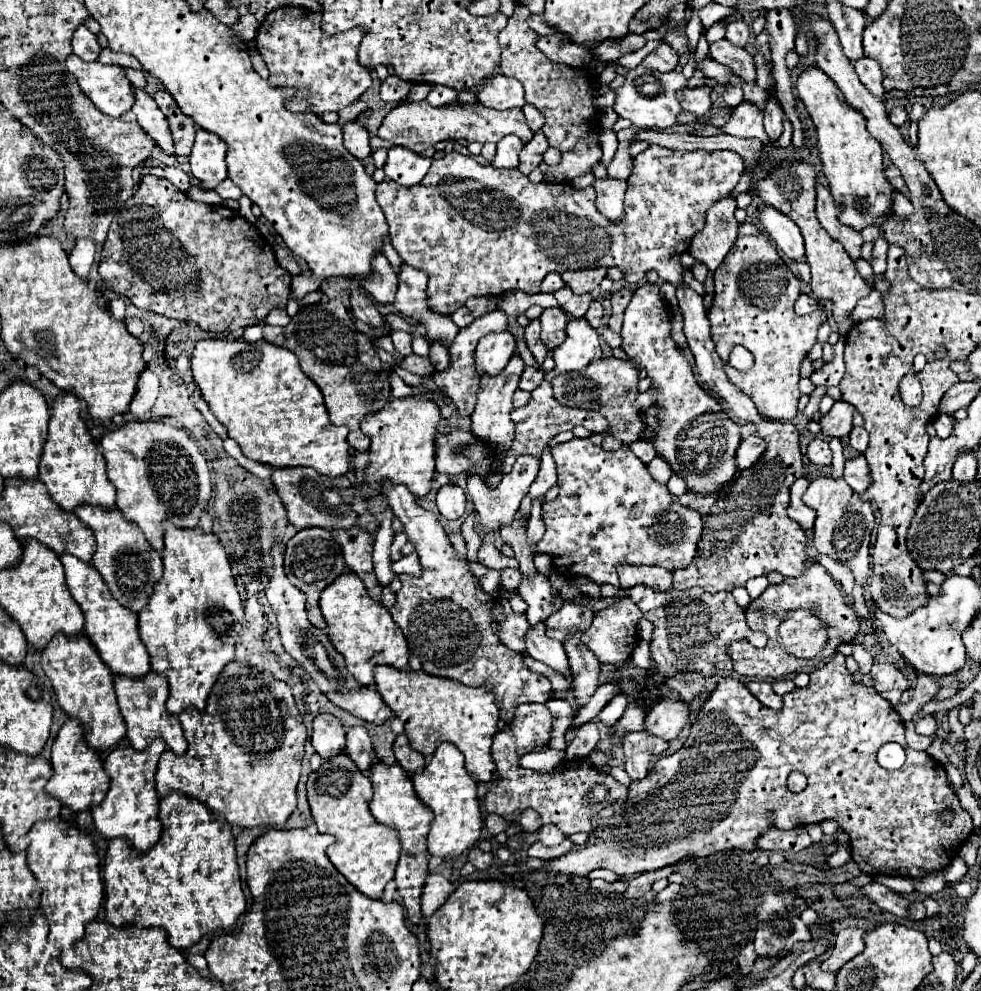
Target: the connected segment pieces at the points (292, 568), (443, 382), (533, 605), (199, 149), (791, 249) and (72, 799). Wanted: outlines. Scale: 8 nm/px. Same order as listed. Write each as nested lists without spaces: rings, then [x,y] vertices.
[[[304,528],[294,538],[290,538],[286,542],[284,572],[290,578],[290,582],[300,592],[304,592],[304,596],[306,596],[306,612],[308,612],[310,624],[314,624],[316,628],[324,630],[326,628],[326,620],[324,620],[324,616],[320,612],[318,598],[320,598],[320,594],[322,594],[322,590],[326,586],[330,586],[340,574],[346,572],[346,564],[344,564],[344,556],[342,556],[340,544],[332,536],[332,532],[324,530],[324,528]]]
[[[494,310],[494,312],[490,312],[490,314],[486,314],[486,316],[478,318],[478,320],[474,320],[470,326],[462,328],[462,330],[458,332],[458,336],[454,338],[454,344],[450,344],[450,364],[448,364],[448,368],[442,370],[442,372],[436,372],[436,370],[434,370],[434,374],[432,374],[434,384],[436,384],[446,396],[452,398],[452,402],[454,402],[458,414],[464,416],[464,418],[472,414],[474,404],[476,404],[476,392],[478,392],[478,388],[480,388],[480,376],[476,374],[476,368],[474,368],[474,348],[476,348],[476,344],[478,344],[478,340],[480,340],[482,336],[492,334],[492,332],[502,332],[502,330],[506,330],[506,328],[508,328],[508,318],[506,318],[506,314],[500,312],[500,310]]]
[[[536,574],[532,578],[522,578],[522,582],[518,586],[518,594],[528,604],[526,618],[528,618],[530,626],[534,626],[540,620],[546,620],[562,604],[560,594],[550,586],[548,576],[544,576],[544,574]]]
[[[206,130],[196,132],[196,142],[190,154],[190,170],[192,176],[200,180],[202,190],[214,190],[228,178],[224,156],[226,144],[218,136]]]
[[[764,206],[762,214],[758,216],[760,224],[768,232],[768,236],[776,242],[776,246],[792,260],[802,262],[804,260],[804,240],[800,234],[800,228],[782,212]]]
[[[68,718],[60,728],[52,744],[52,766],[54,766],[54,774],[46,784],[46,792],[58,798],[64,806],[68,806],[74,812],[80,812],[92,804],[100,804],[110,788],[110,776],[106,776],[104,772],[100,752],[86,744],[80,720]]]

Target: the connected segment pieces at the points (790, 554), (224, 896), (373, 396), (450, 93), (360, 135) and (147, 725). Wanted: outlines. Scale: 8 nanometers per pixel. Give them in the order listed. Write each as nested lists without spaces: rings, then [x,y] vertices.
[[[764,418],[756,424],[756,428],[758,428],[758,434],[766,440],[768,448],[754,468],[738,472],[736,482],[730,488],[726,488],[718,494],[710,494],[710,496],[686,494],[686,496],[680,496],[682,506],[694,508],[702,514],[704,528],[702,528],[702,538],[698,542],[698,552],[696,552],[696,558],[692,560],[692,564],[672,572],[672,578],[674,578],[672,586],[676,590],[688,590],[688,588],[700,586],[710,594],[718,594],[722,590],[730,592],[736,586],[744,586],[750,578],[766,576],[770,572],[780,572],[782,576],[792,578],[792,576],[800,576],[806,570],[806,562],[808,562],[806,534],[786,514],[788,496],[790,496],[788,488],[792,486],[794,480],[806,476],[806,468],[804,468],[800,446],[798,446],[800,434],[798,434],[798,430],[792,422],[766,422]]]
[[[182,792],[162,798],[160,820],[164,826],[162,836],[142,856],[130,852],[126,840],[110,842],[104,860],[106,920],[112,926],[136,924],[142,928],[162,928],[174,948],[186,950],[206,932],[232,926],[246,910],[236,862],[234,828],[222,816],[210,814],[200,800]]]
[[[338,298],[326,304],[304,306],[286,328],[264,326],[264,340],[298,356],[302,372],[312,378],[324,394],[330,422],[348,426],[348,444],[356,452],[366,452],[370,438],[364,438],[360,422],[390,402],[390,382],[370,338],[356,330],[346,306]]]
[[[436,84],[432,86],[426,100],[432,106],[442,106],[445,103],[457,100],[457,98],[457,91],[448,86]]]
[[[348,122],[342,128],[342,132],[344,132],[344,146],[354,158],[364,160],[364,158],[370,156],[370,144],[368,144],[370,142],[370,134],[368,134],[368,130],[362,124]]]
[[[148,672],[142,680],[114,680],[116,686],[116,696],[118,696],[118,706],[120,712],[126,720],[126,736],[130,738],[132,748],[144,750],[150,746],[154,738],[164,738],[168,748],[174,754],[184,754],[188,748],[188,742],[184,738],[184,730],[180,726],[178,716],[170,714],[166,710],[166,700],[168,700],[168,684],[166,676],[158,676],[158,672]]]

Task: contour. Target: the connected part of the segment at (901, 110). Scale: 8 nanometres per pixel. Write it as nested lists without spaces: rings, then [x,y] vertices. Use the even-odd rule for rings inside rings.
[[[894,106],[888,116],[890,116],[890,122],[892,122],[896,128],[900,128],[900,126],[904,126],[904,124],[908,122],[908,112],[906,112],[904,106]]]

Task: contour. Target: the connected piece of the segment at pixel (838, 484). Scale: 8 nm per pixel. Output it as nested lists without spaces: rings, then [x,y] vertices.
[[[818,474],[810,480],[810,486],[806,494],[802,496],[802,502],[816,510],[816,522],[812,530],[812,542],[820,554],[832,556],[834,560],[848,566],[856,578],[856,582],[866,584],[868,580],[868,546],[870,546],[870,534],[874,528],[874,510],[868,502],[862,502],[860,496],[840,478],[834,480],[832,476]]]

